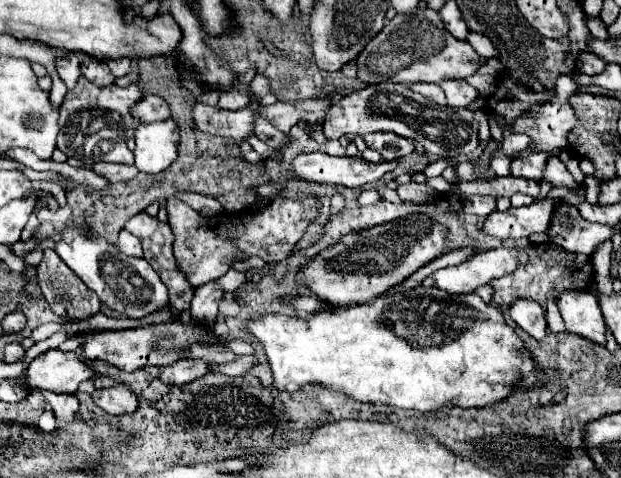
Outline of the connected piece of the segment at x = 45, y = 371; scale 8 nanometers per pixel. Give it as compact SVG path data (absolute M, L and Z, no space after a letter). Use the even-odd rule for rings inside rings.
M49 350L39 354L25 374L25 384L31 390L47 390L55 394L75 394L83 380L93 378L93 372L81 362L75 352Z

